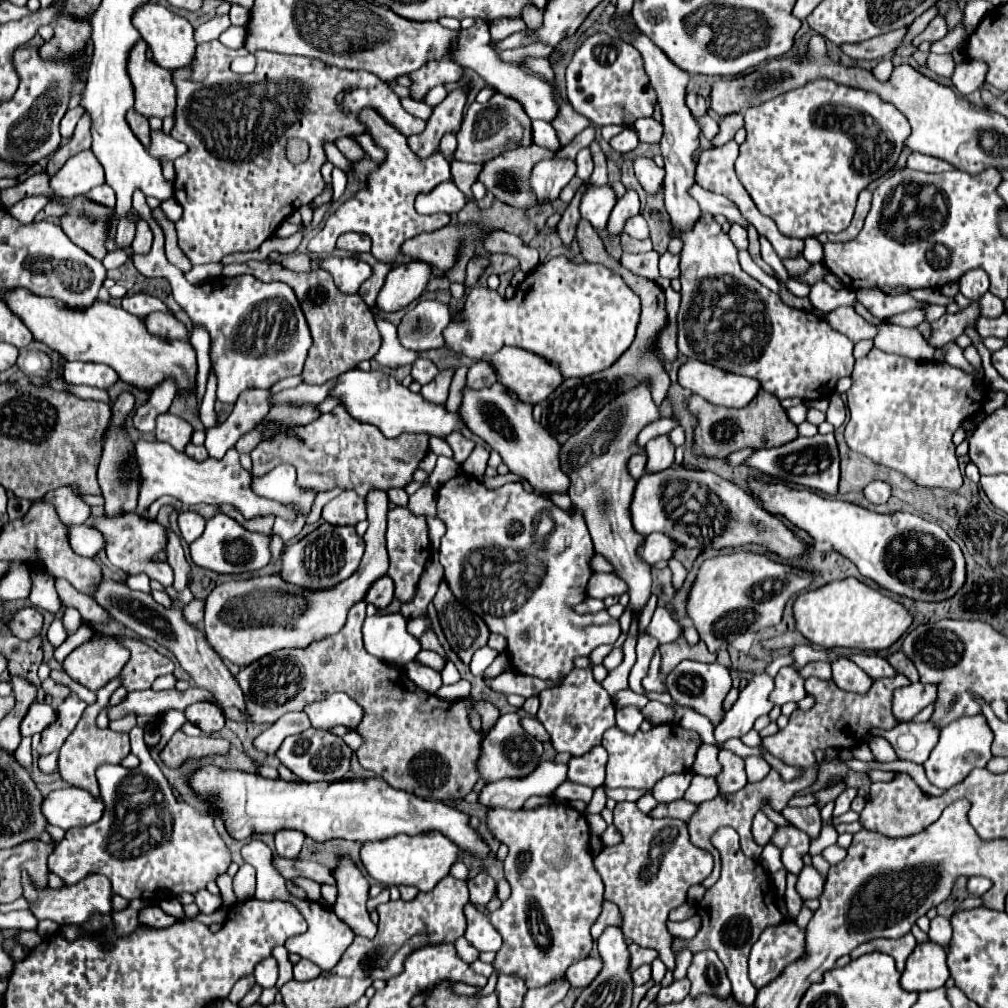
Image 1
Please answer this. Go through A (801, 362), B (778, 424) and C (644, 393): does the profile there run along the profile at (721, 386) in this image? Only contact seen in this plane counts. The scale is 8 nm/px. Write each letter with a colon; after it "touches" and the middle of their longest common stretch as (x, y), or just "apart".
A: touches (727, 371)
B: touches (726, 406)
C: apart

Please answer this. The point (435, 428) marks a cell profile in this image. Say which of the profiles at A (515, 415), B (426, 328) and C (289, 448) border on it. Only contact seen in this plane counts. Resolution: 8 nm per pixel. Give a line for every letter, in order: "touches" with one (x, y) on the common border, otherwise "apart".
A: touches (461, 418)
B: apart
C: touches (378, 428)

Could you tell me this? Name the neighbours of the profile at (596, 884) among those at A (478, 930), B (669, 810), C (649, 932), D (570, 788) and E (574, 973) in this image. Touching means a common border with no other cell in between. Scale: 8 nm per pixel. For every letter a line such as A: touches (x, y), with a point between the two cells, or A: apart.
A: touches (498, 932)
B: apart
C: touches (600, 877)
D: touches (562, 800)
E: touches (573, 963)

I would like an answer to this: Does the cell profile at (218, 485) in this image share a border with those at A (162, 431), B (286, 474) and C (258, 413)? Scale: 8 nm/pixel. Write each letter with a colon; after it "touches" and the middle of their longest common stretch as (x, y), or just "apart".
A: touches (169, 444)
B: touches (262, 496)
C: touches (222, 456)

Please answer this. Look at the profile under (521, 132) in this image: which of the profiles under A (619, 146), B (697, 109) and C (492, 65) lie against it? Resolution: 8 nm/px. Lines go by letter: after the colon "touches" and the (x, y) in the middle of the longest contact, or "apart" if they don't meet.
A: apart
B: apart
C: touches (516, 101)

